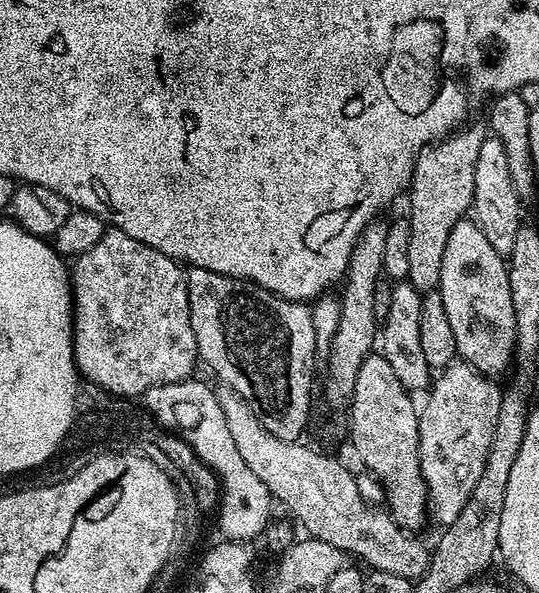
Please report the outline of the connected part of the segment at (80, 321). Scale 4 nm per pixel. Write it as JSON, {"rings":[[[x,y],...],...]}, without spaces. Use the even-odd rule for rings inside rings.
{"rings":[[[111,227],[103,231],[102,237],[90,250],[80,254],[72,264],[72,339],[74,341],[74,365],[93,384],[98,384],[103,393],[119,398],[141,397],[154,384],[167,384],[177,380],[193,377],[194,363],[199,363],[196,334],[192,330],[192,318],[188,306],[186,290],[186,272],[179,261],[165,256],[160,250],[148,246],[144,242],[136,242],[136,238],[128,238],[120,229]]]}

